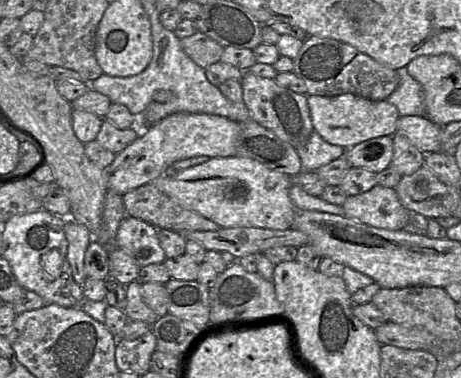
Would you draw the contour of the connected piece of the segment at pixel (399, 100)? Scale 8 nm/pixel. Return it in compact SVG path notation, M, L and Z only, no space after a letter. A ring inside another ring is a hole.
M406 67L396 69L399 86L386 99L395 105L399 115L425 116L424 90L419 82L409 75Z

